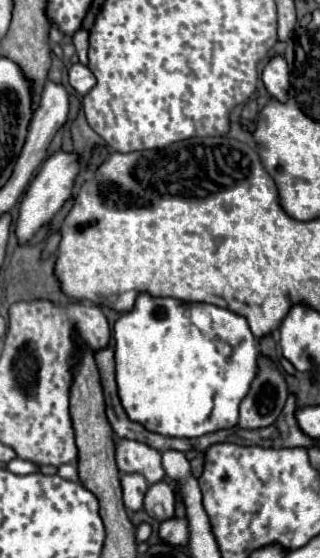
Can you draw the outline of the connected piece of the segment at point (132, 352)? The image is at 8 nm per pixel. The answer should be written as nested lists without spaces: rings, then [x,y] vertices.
[[[138,295],[134,309],[120,313],[112,329],[116,385],[120,403],[130,421],[140,423],[152,433],[166,437],[200,437],[220,429],[232,429],[238,423],[238,405],[246,397],[256,375],[258,347],[244,317],[210,305],[186,303],[172,297]]]

